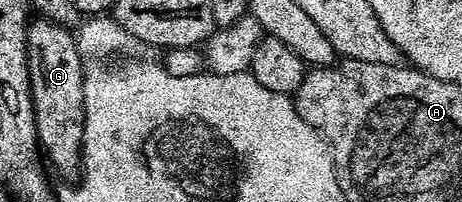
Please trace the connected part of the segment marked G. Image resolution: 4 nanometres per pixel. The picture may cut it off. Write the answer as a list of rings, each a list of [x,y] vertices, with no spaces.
[[[32,19],[27,26],[27,73],[40,149],[59,167],[61,175],[78,177],[85,134],[85,57],[79,52],[76,33],[48,20]]]

